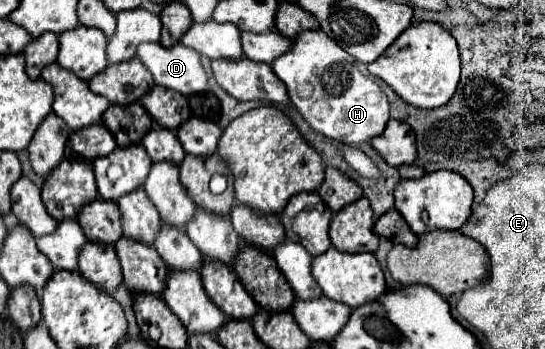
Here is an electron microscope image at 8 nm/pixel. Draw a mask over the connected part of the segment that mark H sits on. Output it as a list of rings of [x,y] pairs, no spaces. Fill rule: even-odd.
[[[303,32],[295,38],[293,50],[277,58],[271,68],[287,86],[295,108],[319,134],[345,144],[365,144],[383,134],[389,122],[389,102],[383,90],[369,76],[363,76],[355,58],[325,32]]]

